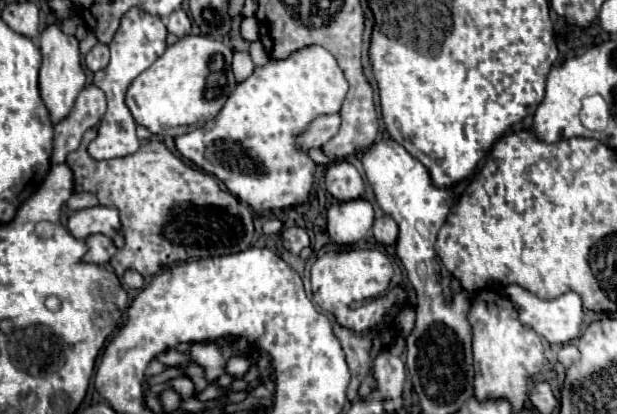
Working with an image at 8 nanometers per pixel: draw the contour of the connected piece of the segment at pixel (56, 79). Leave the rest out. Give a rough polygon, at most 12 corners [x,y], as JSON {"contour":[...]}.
{"contour":[[41,33],[39,93],[57,125],[85,87],[79,41]]}

